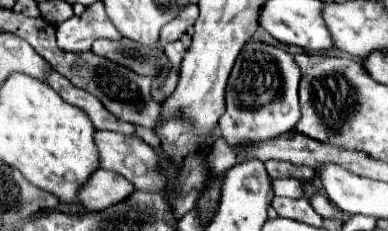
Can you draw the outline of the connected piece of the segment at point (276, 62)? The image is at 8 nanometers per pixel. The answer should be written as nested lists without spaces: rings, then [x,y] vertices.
[[[247,42],[229,74],[225,112],[219,118],[219,130],[227,144],[233,148],[251,146],[293,130],[301,118],[297,98],[299,78],[301,70],[293,60],[293,54],[263,42]]]

